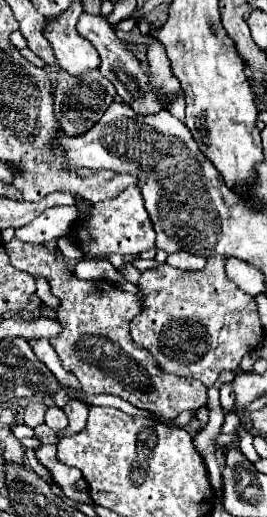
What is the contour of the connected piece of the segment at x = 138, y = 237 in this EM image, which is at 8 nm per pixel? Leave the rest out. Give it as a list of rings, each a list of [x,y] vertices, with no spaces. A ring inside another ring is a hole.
[[[129,186],[117,198],[103,200],[93,206],[93,214],[85,222],[75,224],[77,244],[87,252],[87,258],[101,258],[105,254],[139,254],[153,248],[155,230],[149,214],[143,206],[143,196],[139,186]]]

